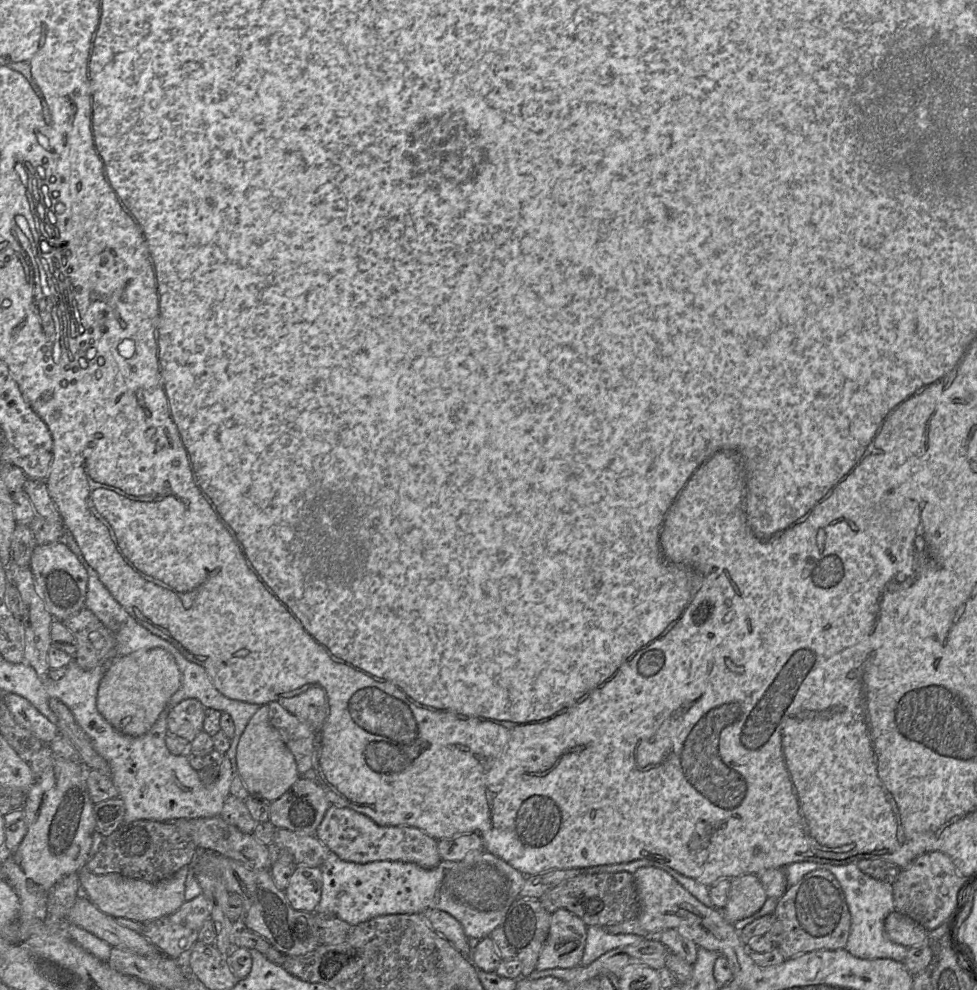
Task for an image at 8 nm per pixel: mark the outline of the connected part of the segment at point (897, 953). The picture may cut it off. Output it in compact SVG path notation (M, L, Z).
M813 861L793 862L785 866L787 888L795 885L804 875L817 870L830 871L839 881L851 915L851 928L845 949L861 959L889 958L903 962L909 947L892 942L885 934L884 921L895 910L892 883L877 880L862 872L857 863L833 866Z

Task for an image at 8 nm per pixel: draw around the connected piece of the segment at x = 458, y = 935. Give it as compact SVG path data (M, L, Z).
M428 909L423 916L433 930L447 939L458 951L471 960L472 948L459 921L444 911Z

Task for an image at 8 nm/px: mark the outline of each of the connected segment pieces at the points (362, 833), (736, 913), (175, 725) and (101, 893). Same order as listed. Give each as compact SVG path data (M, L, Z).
M333 804L327 810L316 836L330 852L347 862L365 864L375 861L402 861L431 870L442 861L438 852L438 841L420 829L379 826L363 814Z
M743 874L731 878L727 902L719 911L728 923L734 925L757 912L767 897L760 879L755 874Z
M187 698L171 708L167 727L168 732L190 744L203 731L206 708L195 698Z
M184 866L171 877L146 882L116 873L94 874L86 868L80 870L80 893L87 897L102 912L114 918L126 918L146 923L177 911L185 901L185 881L190 866Z

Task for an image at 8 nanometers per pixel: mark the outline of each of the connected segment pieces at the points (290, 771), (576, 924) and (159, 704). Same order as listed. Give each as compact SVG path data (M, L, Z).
M267 705L261 706L249 720L238 743L236 760L239 776L248 792L268 803L279 799L301 777L293 754L270 723Z
M565 908L551 914L550 929L536 970L572 968L583 957L587 937L585 922Z
M162 648L137 651L109 663L97 693L97 709L118 732L140 736L150 730L180 688L182 676L171 653Z

